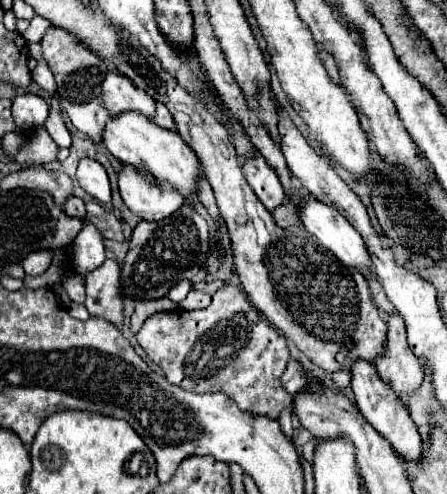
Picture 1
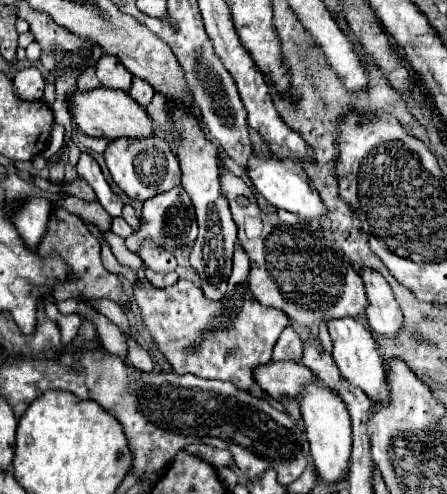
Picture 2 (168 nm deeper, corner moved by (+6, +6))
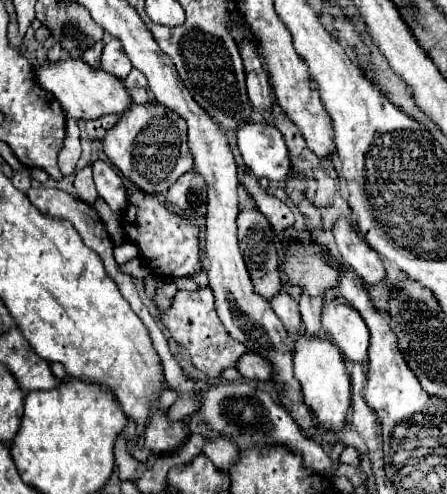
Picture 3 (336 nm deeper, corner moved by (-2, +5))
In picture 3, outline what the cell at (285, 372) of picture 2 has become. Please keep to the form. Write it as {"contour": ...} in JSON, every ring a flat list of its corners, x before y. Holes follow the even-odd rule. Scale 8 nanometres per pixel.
{"contour":[[246,353,240,359,240,365,236,365,236,369,246,379,254,379,254,381,270,381,272,379,270,361,266,361,264,357,258,357,256,353]]}

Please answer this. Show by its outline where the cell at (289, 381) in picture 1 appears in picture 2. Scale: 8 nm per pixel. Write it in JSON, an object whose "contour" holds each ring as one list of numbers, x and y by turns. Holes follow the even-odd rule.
{"contour":[[286,326,284,332,280,334,274,352,272,352,274,360,286,360,286,362,300,362,302,358,302,340,298,336,298,332,292,326]]}

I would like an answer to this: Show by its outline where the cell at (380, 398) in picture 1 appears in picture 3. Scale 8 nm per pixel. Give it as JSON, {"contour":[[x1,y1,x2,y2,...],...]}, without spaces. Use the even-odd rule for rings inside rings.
{"contour":[[326,303,322,309,322,327,332,337,332,343,340,349,346,363,368,367,370,331,356,309,348,303]]}

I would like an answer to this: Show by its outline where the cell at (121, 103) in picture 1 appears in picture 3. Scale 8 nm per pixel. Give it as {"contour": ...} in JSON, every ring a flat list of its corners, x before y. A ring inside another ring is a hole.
{"contour":[[112,39,110,43,104,45,104,51,102,51,102,69,108,71,110,75,118,77,118,79,126,79,128,73,132,71,132,63,128,61,128,55,124,53,120,41]]}

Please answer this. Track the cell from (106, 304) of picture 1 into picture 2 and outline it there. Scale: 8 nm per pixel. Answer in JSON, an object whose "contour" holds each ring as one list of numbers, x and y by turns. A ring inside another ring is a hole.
{"contour":[[126,338,126,344,128,344,128,354,130,354,130,362,134,364,136,370,140,372,152,372,154,370,154,364,148,356,148,352,136,342,136,340,130,340]]}

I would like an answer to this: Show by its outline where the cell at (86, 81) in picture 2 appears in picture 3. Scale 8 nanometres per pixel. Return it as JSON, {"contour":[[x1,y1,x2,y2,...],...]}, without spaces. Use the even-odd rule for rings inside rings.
{"contour":[[96,43,96,45,92,45,92,47,84,53,82,59,84,59,86,65,98,69,98,67,100,67,100,53,102,53,102,43]]}

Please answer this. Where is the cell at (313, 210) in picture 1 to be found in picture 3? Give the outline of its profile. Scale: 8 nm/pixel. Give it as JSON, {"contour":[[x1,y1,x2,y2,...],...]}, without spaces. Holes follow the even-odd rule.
{"contour":[[250,123,238,129,238,149,250,173,258,179,286,185,292,175,290,151,274,125]]}

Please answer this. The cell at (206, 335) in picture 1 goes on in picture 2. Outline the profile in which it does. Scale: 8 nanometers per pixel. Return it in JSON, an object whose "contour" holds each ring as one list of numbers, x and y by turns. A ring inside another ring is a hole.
{"contour":[[236,246,228,292,220,302,204,298,202,290,188,280,178,280,166,288,156,288,146,280,144,270,138,270,134,300,140,306,142,320,150,330,152,340,160,352,164,352,176,374,190,372,200,378,228,380,240,390,248,390,248,386,254,384,254,368,272,360,276,338,290,320,278,308,264,308,260,302,256,302,248,288,248,268,248,254,244,248]]}

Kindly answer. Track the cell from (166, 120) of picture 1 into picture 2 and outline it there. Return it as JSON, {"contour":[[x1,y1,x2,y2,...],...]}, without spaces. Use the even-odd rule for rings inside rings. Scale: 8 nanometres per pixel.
{"contour":[[138,76,132,78,132,88,128,90,128,94,138,102,142,104,144,108,150,104,152,96,154,96,154,88,148,84,148,80,140,80]]}

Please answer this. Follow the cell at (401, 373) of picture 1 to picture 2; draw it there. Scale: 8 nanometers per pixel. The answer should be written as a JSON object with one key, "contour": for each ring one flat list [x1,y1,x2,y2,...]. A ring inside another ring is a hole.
{"contour":[[362,266,358,272,366,288,366,298,368,298,366,318,370,328,390,338,396,336,398,330,402,328,402,312,388,282,384,280,382,274,372,270,370,266]]}

